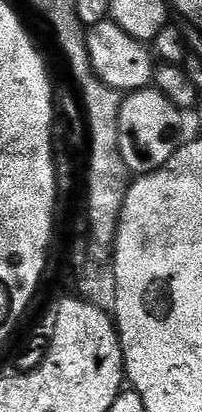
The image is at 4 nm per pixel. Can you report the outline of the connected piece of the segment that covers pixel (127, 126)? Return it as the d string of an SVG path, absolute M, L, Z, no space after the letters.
M154 87L139 89L123 97L119 116L119 150L132 174L155 173L174 155L181 141L175 134L179 117L180 110Z

